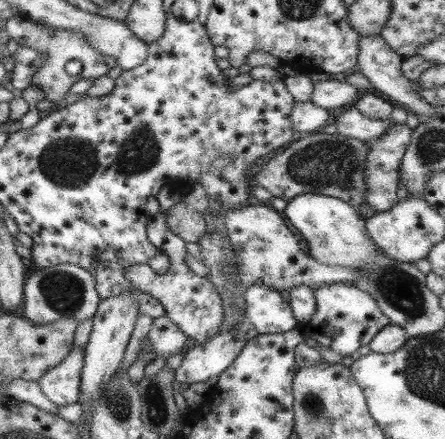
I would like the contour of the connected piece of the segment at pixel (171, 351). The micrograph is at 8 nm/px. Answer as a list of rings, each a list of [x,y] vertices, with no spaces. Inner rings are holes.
[[[164,315],[153,319],[151,329],[146,337],[151,343],[153,352],[157,356],[181,354],[186,336],[172,324]]]

